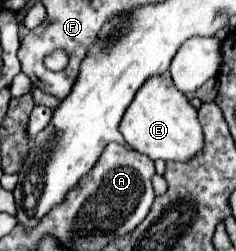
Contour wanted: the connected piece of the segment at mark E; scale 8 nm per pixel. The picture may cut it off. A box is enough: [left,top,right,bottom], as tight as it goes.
[119,75,203,161]

